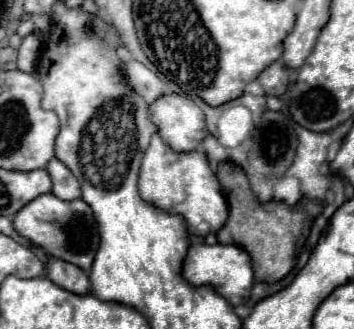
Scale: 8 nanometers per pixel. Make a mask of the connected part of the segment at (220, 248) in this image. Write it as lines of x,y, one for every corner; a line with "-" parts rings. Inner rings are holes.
193,244
189,246
187,258
183,262
183,278
193,286
211,284
231,306
241,306
251,296
251,286
255,282
253,278
253,266
251,256
241,246
227,246
227,244

